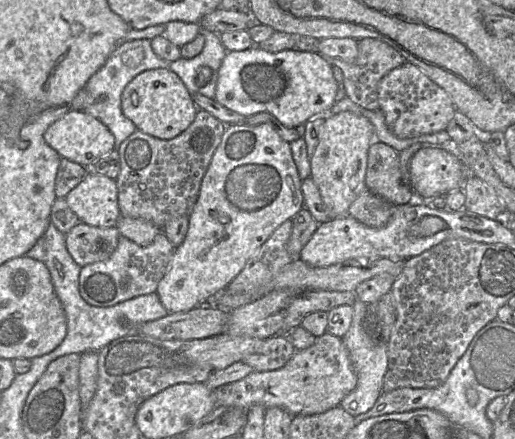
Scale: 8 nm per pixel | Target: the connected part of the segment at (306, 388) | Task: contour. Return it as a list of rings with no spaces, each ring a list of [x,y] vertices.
[[[326,332],[316,338],[311,347],[296,351],[283,368],[252,372],[239,381],[218,387],[213,392],[215,407],[239,407],[246,410],[254,405],[261,405],[265,409],[279,407],[295,417],[317,415],[339,406],[356,385],[357,376],[342,338]]]

